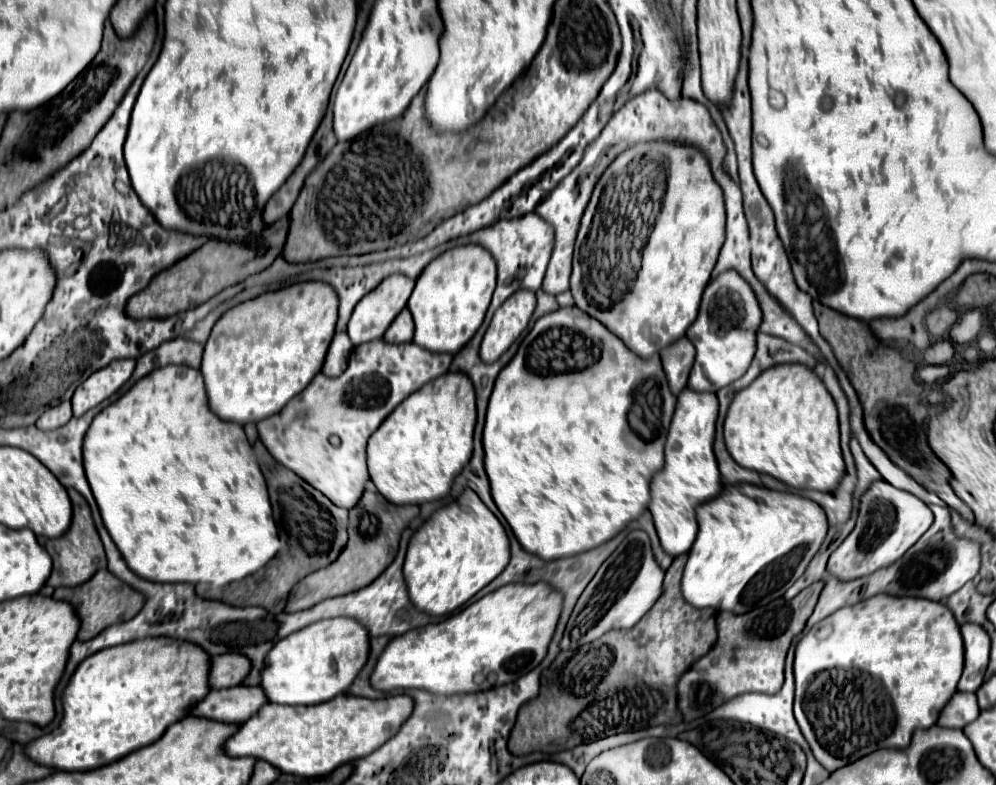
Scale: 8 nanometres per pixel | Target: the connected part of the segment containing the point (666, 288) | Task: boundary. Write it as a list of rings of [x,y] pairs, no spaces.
[[[676,143],[654,145],[654,149],[662,149],[662,157],[670,161],[670,181],[662,211],[658,213],[648,243],[642,250],[642,265],[634,289],[628,291],[618,305],[602,311],[586,305],[586,297],[582,297],[582,289],[578,289],[578,277],[570,281],[576,305],[606,325],[606,329],[622,339],[632,353],[638,353],[638,357],[656,355],[666,345],[684,337],[686,329],[696,321],[702,293],[710,281],[724,241],[726,221],[722,189],[714,181],[704,153]]]

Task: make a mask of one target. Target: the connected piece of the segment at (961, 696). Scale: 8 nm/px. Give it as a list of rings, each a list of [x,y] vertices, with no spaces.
[[[958,691],[942,709],[938,725],[948,729],[964,729],[968,723],[976,721],[978,715],[980,715],[980,709],[976,703],[976,695]]]

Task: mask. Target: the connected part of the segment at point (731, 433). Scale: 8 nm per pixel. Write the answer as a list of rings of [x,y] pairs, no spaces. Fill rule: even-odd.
[[[798,363],[766,369],[758,381],[752,381],[746,389],[734,395],[724,419],[724,443],[732,459],[744,469],[770,475],[794,489],[834,491],[838,481],[844,477],[836,405],[812,369]]]

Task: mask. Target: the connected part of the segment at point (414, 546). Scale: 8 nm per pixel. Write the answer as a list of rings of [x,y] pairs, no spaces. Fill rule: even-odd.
[[[466,489],[462,497],[438,509],[410,539],[404,581],[412,605],[432,617],[452,613],[496,579],[510,561],[510,541],[496,515],[482,505],[480,497]],[[462,505],[476,505],[476,513]]]

